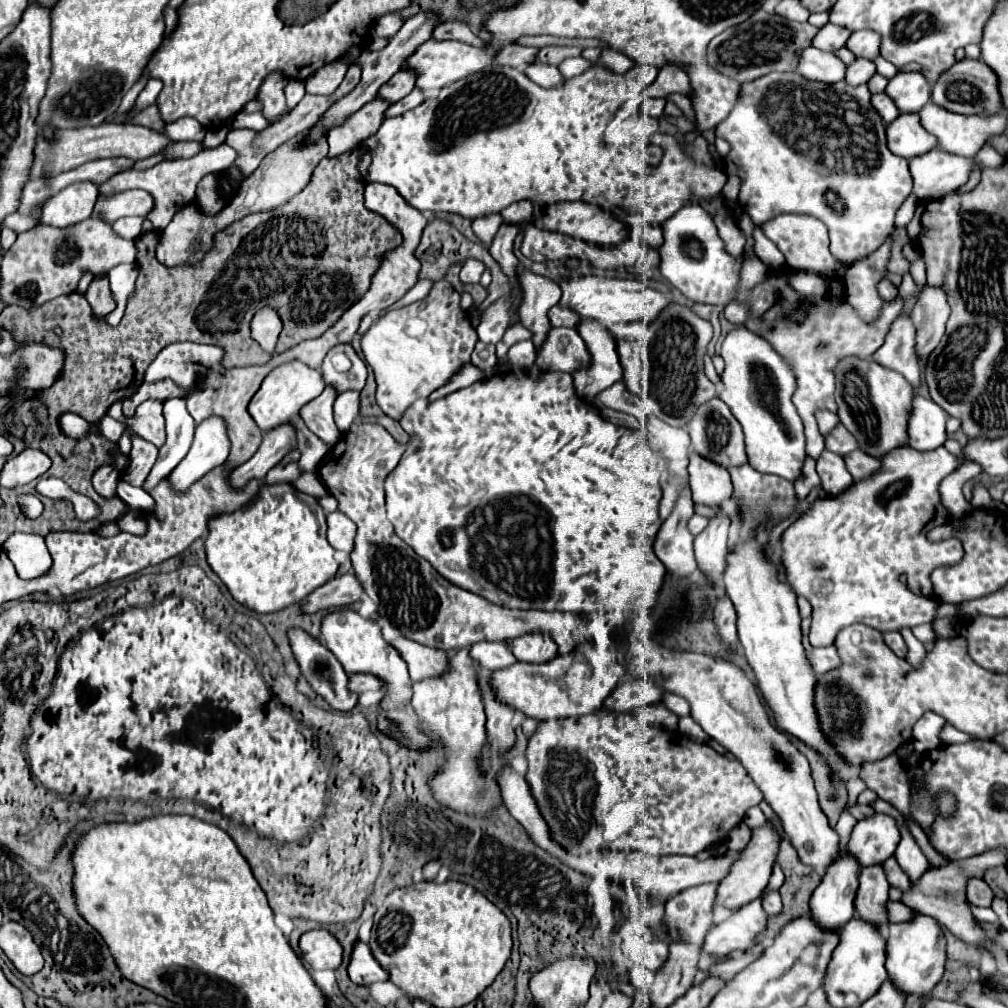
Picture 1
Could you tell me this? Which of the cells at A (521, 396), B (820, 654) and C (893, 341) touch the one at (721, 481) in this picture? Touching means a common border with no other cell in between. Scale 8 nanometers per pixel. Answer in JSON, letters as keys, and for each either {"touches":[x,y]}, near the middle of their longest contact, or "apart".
{"A":{"touches":[687,468]},"B":"apart","C":"apart"}

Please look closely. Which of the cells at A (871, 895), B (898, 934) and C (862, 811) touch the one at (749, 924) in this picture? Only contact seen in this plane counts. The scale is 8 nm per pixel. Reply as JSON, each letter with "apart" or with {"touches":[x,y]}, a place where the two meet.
{"A":"apart","B":"apart","C":"apart"}

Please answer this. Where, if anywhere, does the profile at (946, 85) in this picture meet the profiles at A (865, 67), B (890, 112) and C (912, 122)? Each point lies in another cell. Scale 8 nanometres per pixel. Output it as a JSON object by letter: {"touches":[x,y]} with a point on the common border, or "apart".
{"A":"apart","B":"apart","C":"apart"}

